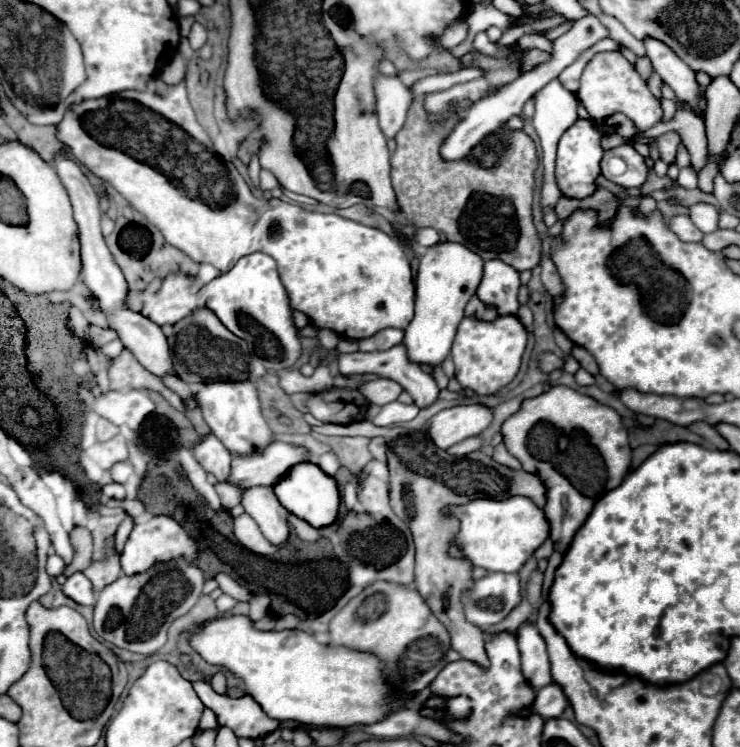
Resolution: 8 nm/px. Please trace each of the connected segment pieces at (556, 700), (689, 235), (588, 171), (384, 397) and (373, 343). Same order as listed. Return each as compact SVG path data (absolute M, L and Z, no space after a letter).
M551 683L549 687L543 687L541 691L537 691L533 705L527 709L521 709L519 717L527 717L531 713L537 713L543 719L555 719L563 713L565 707L567 707L567 701L565 701L563 691Z
M675 215L671 221L669 221L669 229L681 239L681 241L701 241L703 233L695 227L695 223L691 221L689 215Z
M577 119L559 139L557 145L557 161L555 161L555 179L559 191L569 199L585 199L597 191L597 177L601 175L601 159L605 149L601 147L601 139L613 135L617 125L609 125L605 119Z
M375 379L375 381L369 381L369 383L363 383L359 387L359 391L363 393L363 397L369 401L369 403L375 403L375 405L385 405L385 403L391 403L399 397L399 393L403 391L403 387L399 383L393 383L391 379Z
M385 329L385 331L379 331L377 335L369 337L369 339L361 339L359 341L359 351L363 353L371 353L371 351L383 351L383 349L389 349L397 343L403 341L403 331L401 329Z

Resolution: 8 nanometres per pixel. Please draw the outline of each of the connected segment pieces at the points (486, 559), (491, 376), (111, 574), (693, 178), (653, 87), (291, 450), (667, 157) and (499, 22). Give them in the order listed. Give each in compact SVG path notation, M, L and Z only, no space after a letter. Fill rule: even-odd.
M507 497L501 501L475 499L467 505L451 507L451 513L461 519L461 531L451 547L451 555L467 557L475 567L487 571L517 573L527 559L549 539L551 527L545 513L529 497ZM457 543L461 549L457 549Z
M513 315L497 317L493 323L481 323L473 317L465 317L459 323L450 352L455 363L455 379L461 383L461 387L467 387L477 395L493 395L497 389L515 379L525 345L527 331Z
M109 539L109 549L107 549L107 559L93 563L91 567L87 567L85 577L93 583L93 589L99 593L103 587L107 587L109 583L117 581L122 576L125 576L121 565L120 556L113 549L113 539Z
M683 167L679 171L679 177L677 177L677 183L685 189L695 189L697 187L697 171L693 167Z
M653 72L649 79L649 89L656 98L661 100L661 105L663 105L663 103L677 103L677 109L679 107L683 107L683 102L681 102L681 101L668 100L668 99L662 98L662 96L661 96L662 85L663 85L663 82L662 82L661 78L659 77L659 75L657 75L657 73Z
M275 441L261 455L249 455L249 459L233 457L229 481L239 487L253 485L273 487L291 467L305 461L311 461L309 449Z
M669 131L669 133L661 135L661 137L657 137L655 141L657 141L657 145L659 145L661 159L663 159L667 165L673 163L673 161L675 161L675 153L677 153L677 145L679 145L681 137L679 137L675 131Z
M473 3L467 11L465 21L469 25L469 41L475 37L475 33L485 31L491 25L495 25L499 29L509 29L513 25L511 15L505 15L505 13L497 11L491 5L485 5L485 3Z

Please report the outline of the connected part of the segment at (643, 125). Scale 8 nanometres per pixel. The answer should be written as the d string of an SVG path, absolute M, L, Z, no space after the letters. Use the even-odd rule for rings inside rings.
M619 51L597 53L587 63L581 75L581 87L577 91L577 97L583 101L591 117L609 117L613 113L625 113L635 123L639 133L661 121L659 101L649 93L647 83L637 75L635 67Z

